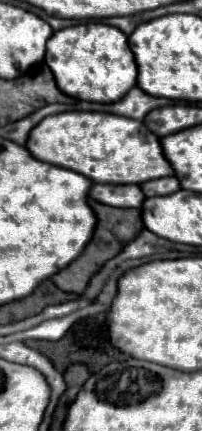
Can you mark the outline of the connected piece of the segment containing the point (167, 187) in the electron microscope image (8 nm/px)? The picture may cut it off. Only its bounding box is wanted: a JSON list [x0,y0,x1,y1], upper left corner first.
[140,177,180,197]

